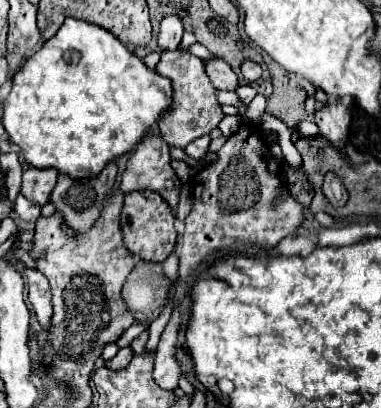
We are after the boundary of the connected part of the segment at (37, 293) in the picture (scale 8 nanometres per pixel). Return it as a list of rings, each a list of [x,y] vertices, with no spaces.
[[[26,270],[28,278],[28,300],[36,312],[36,318],[44,330],[50,330],[52,318],[52,302],[50,302],[50,286],[48,278],[38,270]]]

